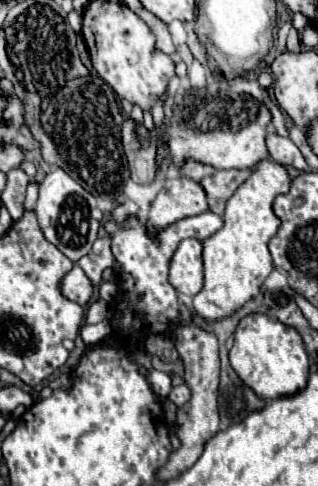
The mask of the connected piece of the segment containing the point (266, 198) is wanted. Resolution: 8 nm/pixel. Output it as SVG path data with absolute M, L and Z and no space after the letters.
M266 159L258 163L252 177L238 187L228 199L224 213L224 227L212 237L202 241L204 245L204 287L194 295L194 311L204 321L218 321L236 313L246 301L260 293L260 285L274 269L268 241L276 235L280 223L272 211L274 197L290 189L290 177L286 167Z

